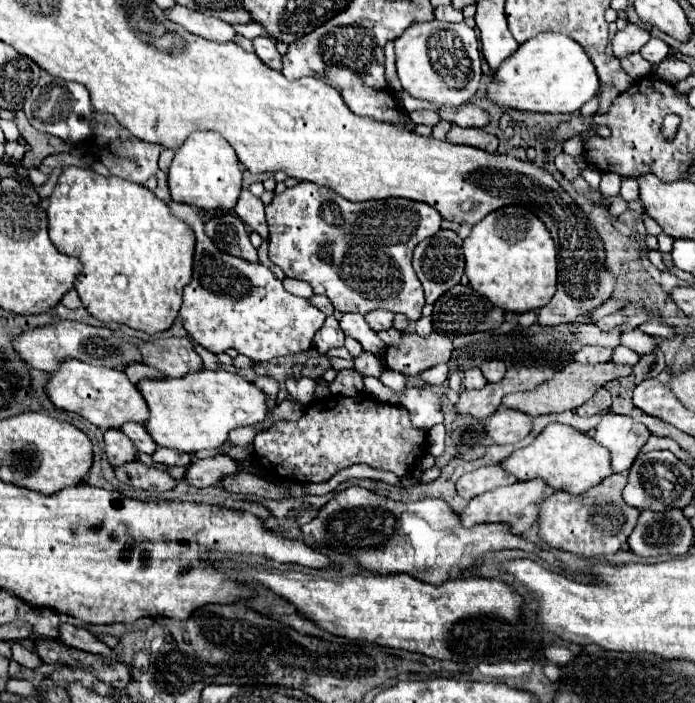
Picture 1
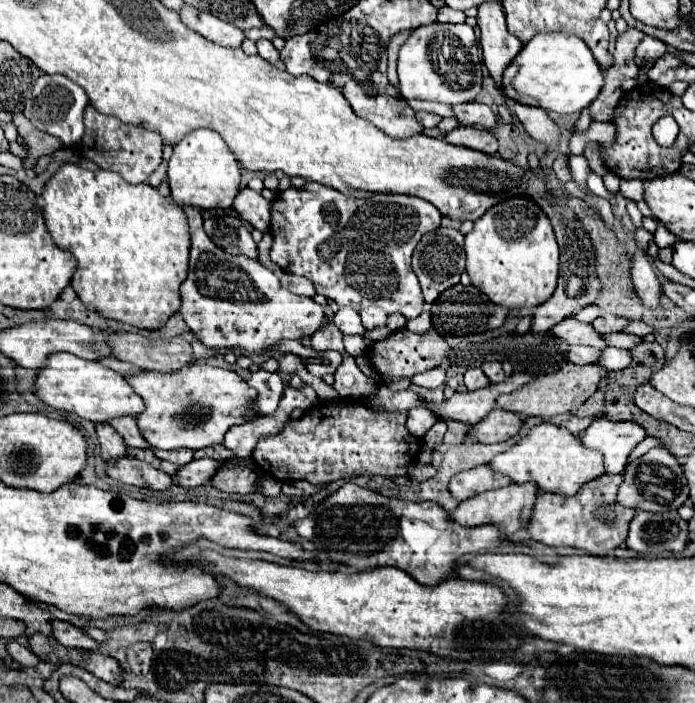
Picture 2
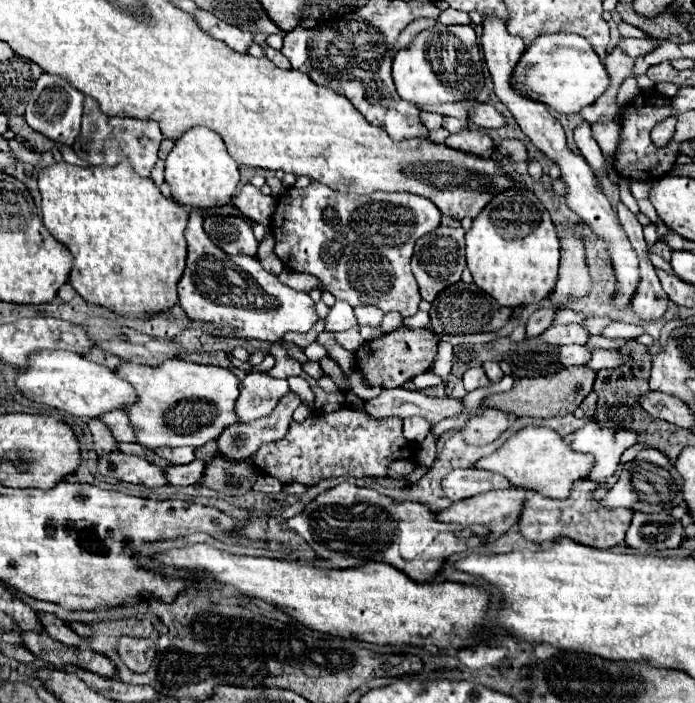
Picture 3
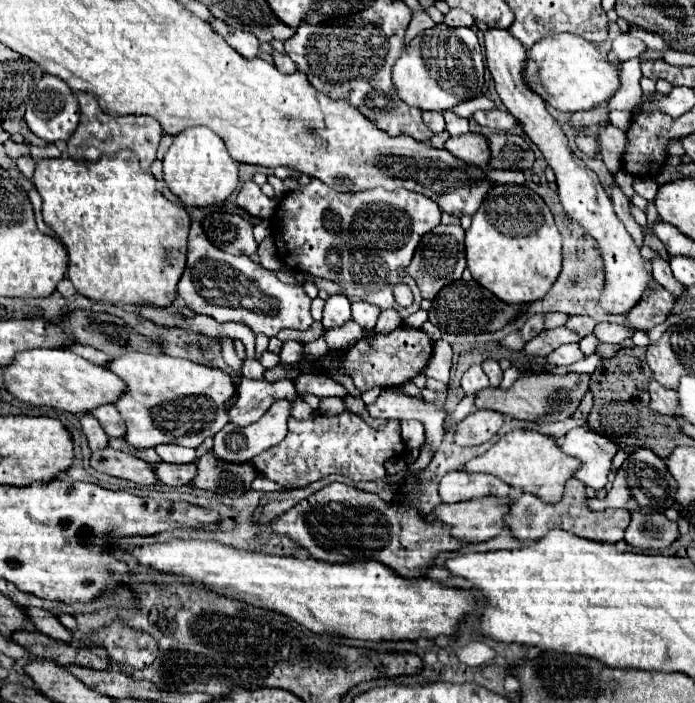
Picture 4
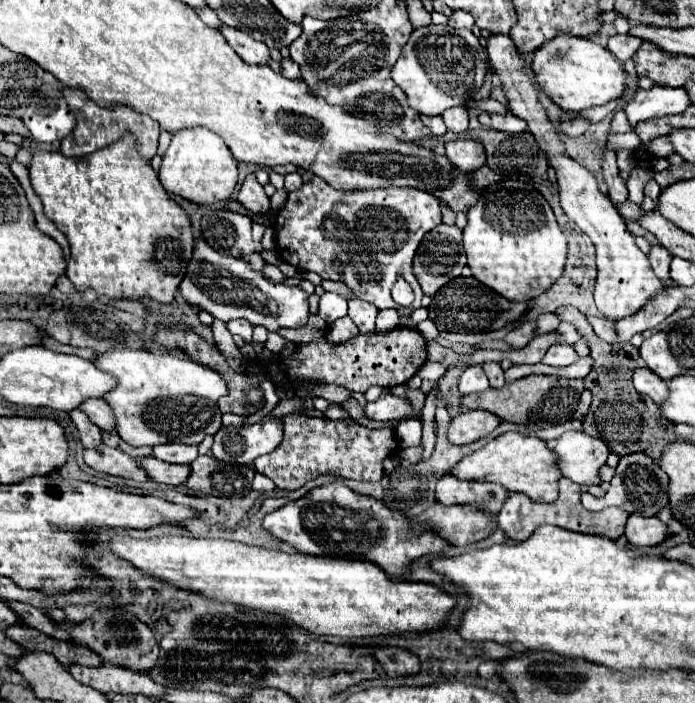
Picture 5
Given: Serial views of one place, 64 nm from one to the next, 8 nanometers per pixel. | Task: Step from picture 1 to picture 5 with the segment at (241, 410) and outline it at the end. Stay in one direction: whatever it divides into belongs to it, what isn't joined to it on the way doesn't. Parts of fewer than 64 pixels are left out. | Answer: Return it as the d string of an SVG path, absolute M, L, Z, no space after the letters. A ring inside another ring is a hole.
M110 350L98 354L94 364L118 378L118 386L104 396L116 414L116 428L130 446L158 446L168 442L198 446L204 436L222 428L218 398L228 394L220 372L174 354L146 350Z

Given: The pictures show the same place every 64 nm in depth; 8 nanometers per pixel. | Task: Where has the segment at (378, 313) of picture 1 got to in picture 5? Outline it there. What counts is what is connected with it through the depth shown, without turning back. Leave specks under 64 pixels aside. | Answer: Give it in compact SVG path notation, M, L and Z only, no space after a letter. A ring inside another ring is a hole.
M358 298L348 300L348 316L354 320L354 324L360 328L362 334L374 332L374 320L376 320L378 308L370 302L362 302Z

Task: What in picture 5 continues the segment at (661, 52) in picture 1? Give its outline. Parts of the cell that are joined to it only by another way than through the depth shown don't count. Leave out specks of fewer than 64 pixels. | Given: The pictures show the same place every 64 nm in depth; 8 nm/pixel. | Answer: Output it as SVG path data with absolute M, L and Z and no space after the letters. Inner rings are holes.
M616 34L608 40L608 50L622 62L626 62L628 58L632 58L636 54L636 48L640 48L640 38L632 36L632 34Z

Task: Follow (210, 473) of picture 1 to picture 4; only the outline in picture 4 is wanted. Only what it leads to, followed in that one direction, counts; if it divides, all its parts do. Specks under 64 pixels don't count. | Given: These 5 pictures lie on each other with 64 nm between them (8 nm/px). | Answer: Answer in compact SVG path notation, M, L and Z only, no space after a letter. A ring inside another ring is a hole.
M160 462L154 464L154 470L160 478L162 484L166 486L184 486L190 484L196 478L196 464L168 464L168 462Z

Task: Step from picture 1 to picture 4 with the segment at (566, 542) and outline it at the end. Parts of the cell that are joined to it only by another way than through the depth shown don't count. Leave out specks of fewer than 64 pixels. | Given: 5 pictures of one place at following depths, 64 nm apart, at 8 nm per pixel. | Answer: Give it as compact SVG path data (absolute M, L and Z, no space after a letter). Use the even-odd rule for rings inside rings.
M574 478L568 480L566 494L556 504L548 504L532 494L522 494L520 498L516 498L512 502L510 514L506 516L506 526L512 530L512 534L518 540L524 540L524 542L536 542L536 540L540 540L540 536L546 536L548 530L552 530L552 528L572 532L574 536L580 536L586 540L596 540L596 542L606 542L606 544L620 542L624 538L624 530L630 524L630 512L628 510L614 510L614 508L594 512L588 508L586 500L588 500L586 484L580 484Z

